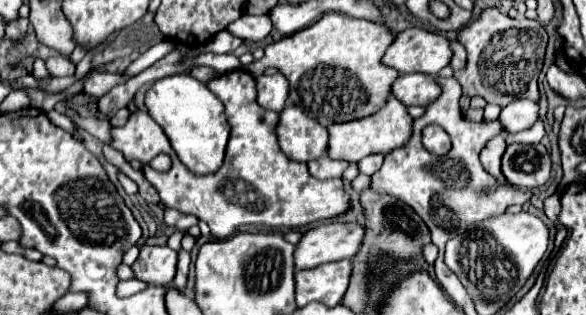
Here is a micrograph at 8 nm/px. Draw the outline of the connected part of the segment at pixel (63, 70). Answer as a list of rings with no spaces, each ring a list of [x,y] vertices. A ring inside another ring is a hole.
[[[65,56],[47,58],[47,66],[53,76],[73,76],[75,74],[75,64]]]

